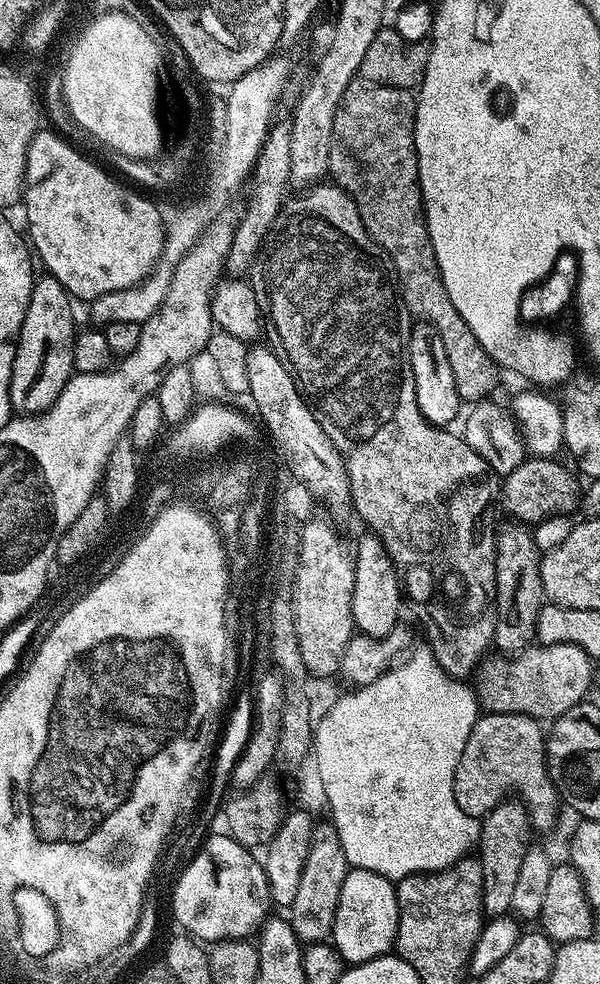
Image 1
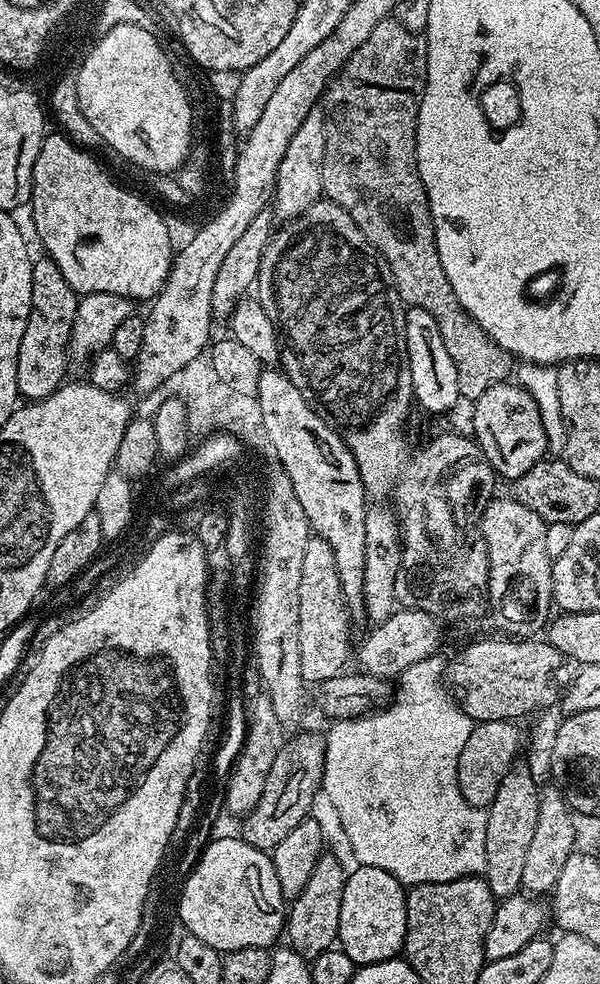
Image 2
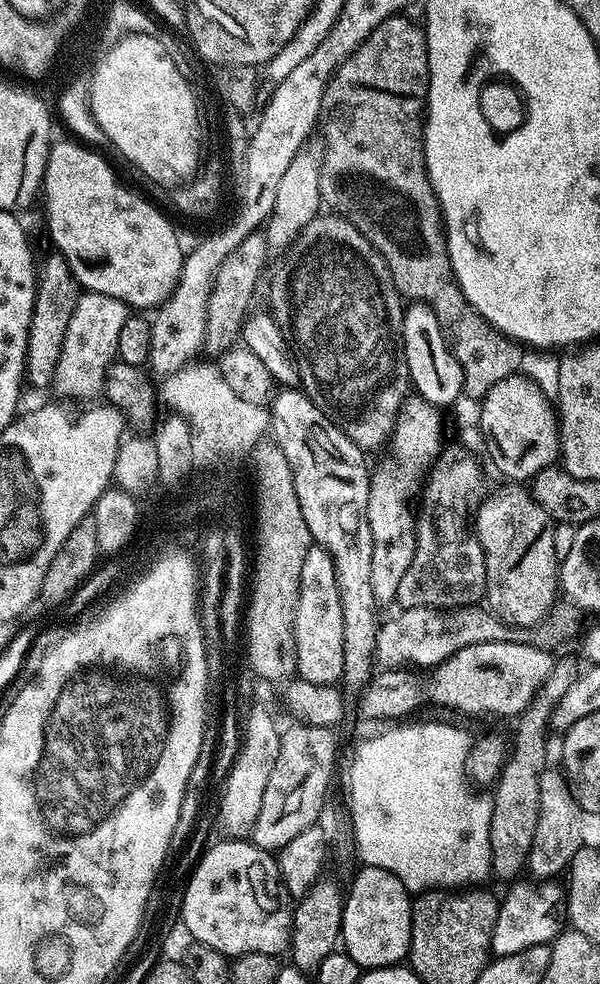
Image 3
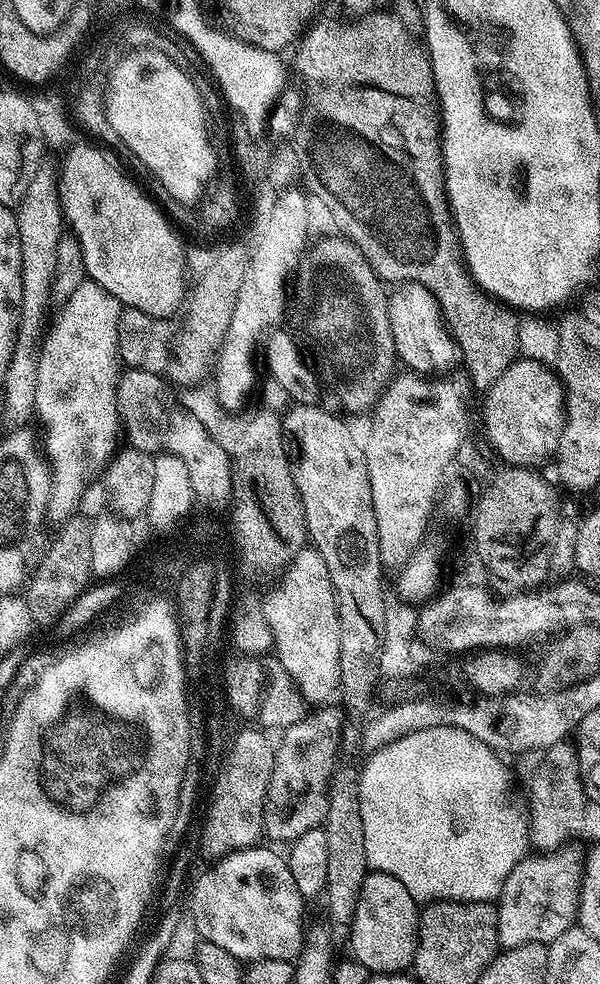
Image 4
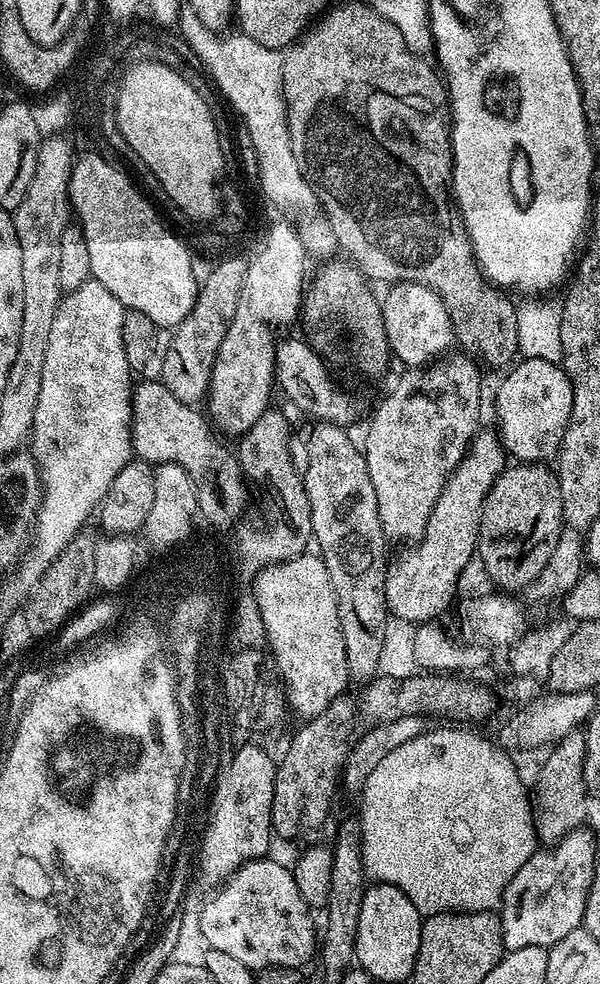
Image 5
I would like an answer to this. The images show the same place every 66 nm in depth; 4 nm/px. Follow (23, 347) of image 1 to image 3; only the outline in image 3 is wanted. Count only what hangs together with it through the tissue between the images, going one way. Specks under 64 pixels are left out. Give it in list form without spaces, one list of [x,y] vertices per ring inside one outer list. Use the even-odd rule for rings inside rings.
[[[51,251],[50,256],[38,270],[35,294],[35,310],[31,314],[31,326],[28,331],[27,358],[25,373],[28,382],[38,386],[49,385],[56,370],[56,362],[61,354],[61,344],[65,340],[66,327],[69,326],[70,315],[77,305],[81,288],[73,278],[69,263],[63,253]]]

